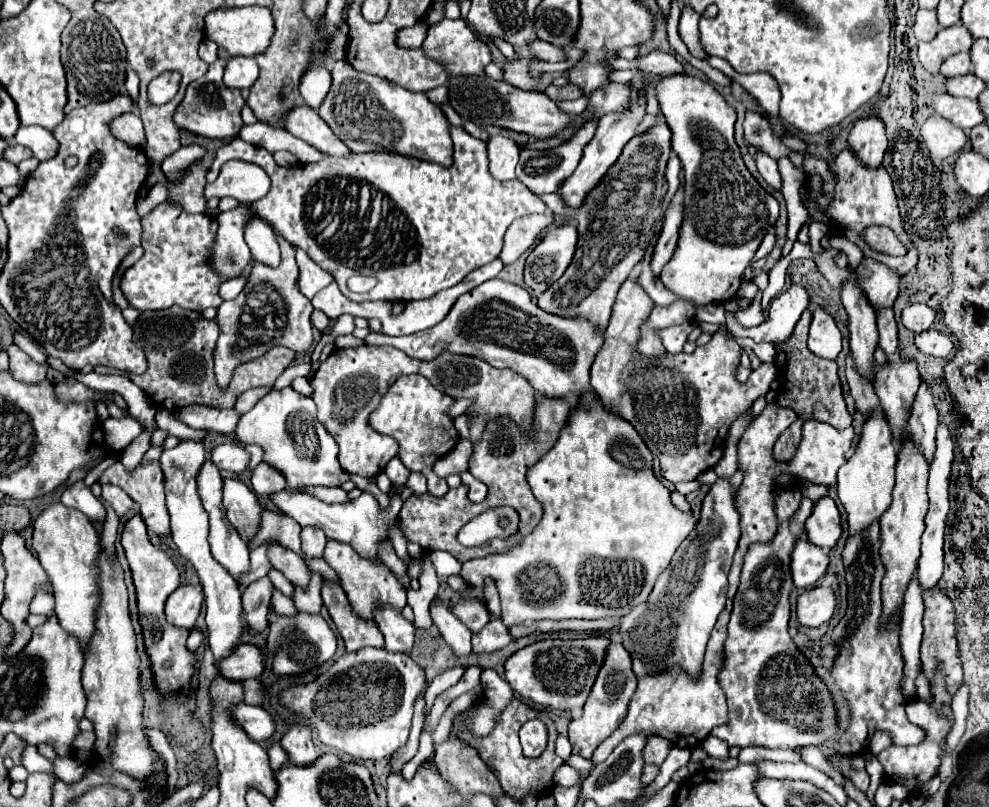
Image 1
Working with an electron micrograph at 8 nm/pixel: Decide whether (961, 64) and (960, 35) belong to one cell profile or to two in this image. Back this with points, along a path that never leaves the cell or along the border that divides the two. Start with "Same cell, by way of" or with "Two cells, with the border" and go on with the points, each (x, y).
Two cells, with the border (939, 73), (942, 64), (950, 56), (952, 56), (952, 54), (969, 51)

